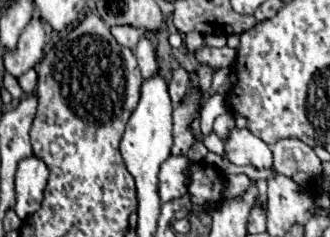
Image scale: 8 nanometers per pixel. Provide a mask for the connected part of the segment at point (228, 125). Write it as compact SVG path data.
M224 113L224 115L216 117L216 121L214 121L214 133L220 139L226 139L232 127L234 127L234 115L232 113Z

